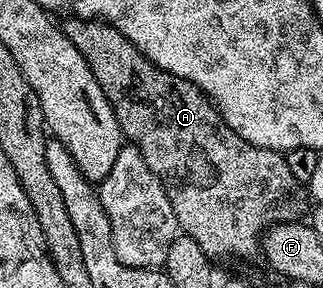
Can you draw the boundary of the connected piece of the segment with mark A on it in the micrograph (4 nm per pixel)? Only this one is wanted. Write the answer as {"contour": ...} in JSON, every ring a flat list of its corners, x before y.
{"contour":[[69,17,63,23,63,30,71,45,83,53,91,73,95,73,95,81,99,81,119,121,122,136,137,146,139,153,143,153,143,161,151,165,151,173,159,177,171,201,171,209,175,209,178,228,199,241,209,259,220,261,232,255,237,259,249,259,253,254,258,254,262,235,274,223,292,223,306,214,306,188,295,181,284,154,243,141,239,133,221,122,221,114,214,107,213,100,208,99,194,83,159,69,159,65,135,49,135,45,131,45,131,41,127,41,119,29,98,18]]}

